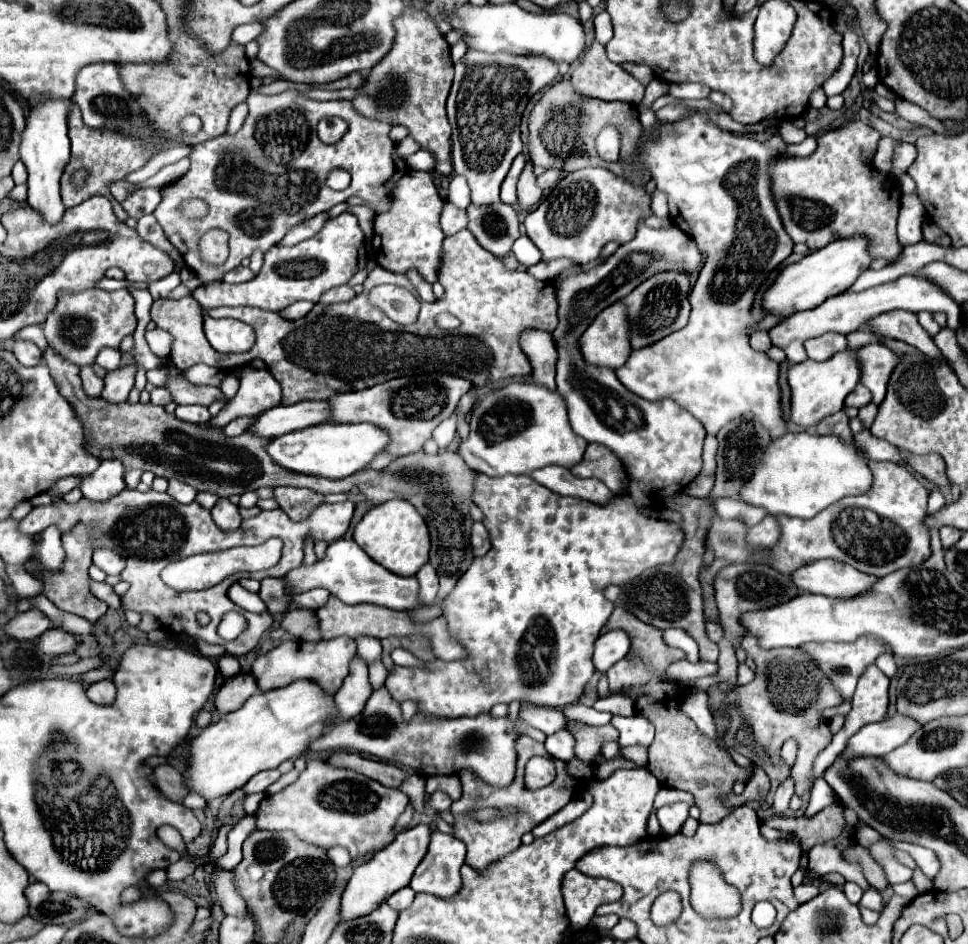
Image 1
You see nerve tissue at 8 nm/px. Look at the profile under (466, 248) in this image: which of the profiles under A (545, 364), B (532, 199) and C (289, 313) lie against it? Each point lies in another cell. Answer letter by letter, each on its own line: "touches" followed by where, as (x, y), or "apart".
A: touches (524, 351)
B: apart
C: touches (297, 318)

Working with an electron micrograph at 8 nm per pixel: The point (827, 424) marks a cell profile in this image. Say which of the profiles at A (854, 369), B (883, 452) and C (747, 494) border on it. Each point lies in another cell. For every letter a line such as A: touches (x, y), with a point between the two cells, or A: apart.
A: touches (827, 416)
B: touches (851, 431)
C: touches (832, 434)

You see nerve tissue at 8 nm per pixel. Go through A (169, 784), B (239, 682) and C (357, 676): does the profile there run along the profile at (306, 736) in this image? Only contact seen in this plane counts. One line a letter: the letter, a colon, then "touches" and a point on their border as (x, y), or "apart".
A: touches (187, 783)
B: touches (240, 707)
C: touches (336, 706)

